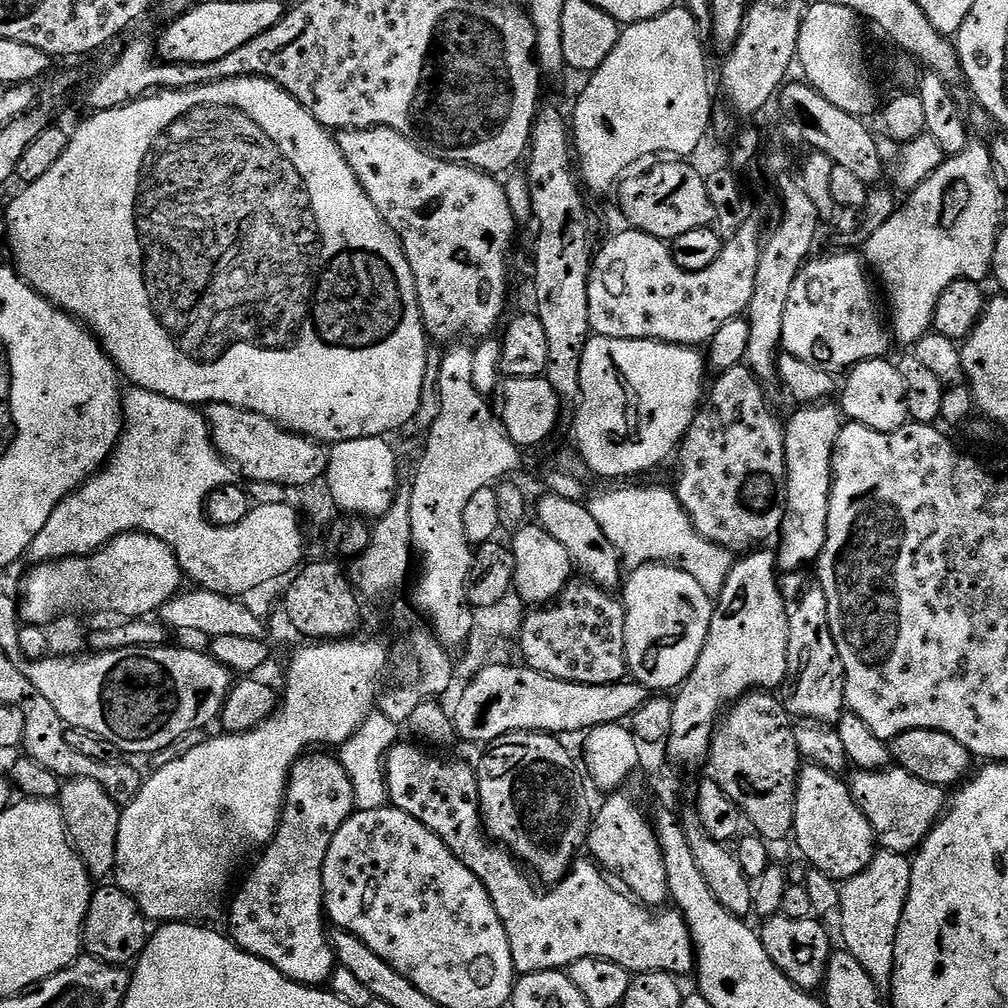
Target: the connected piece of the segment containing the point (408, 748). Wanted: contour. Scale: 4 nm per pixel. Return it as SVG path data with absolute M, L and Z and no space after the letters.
M397 742L387 752L383 766L388 787L387 799L391 807L418 818L422 826L440 836L444 845L479 878L482 886L486 886L494 902L494 910L498 910L498 918L502 918L504 929L510 938L510 954L514 958L517 973L568 970L580 959L609 960L631 974L668 972L671 976L684 978L687 972L689 975L695 969L696 950L692 946L692 935L681 912L660 912L664 910L653 910L649 905L641 904L639 900L621 891L604 869L591 858L577 859L572 871L555 885L554 890L541 890L507 848L489 840L484 824L480 821L477 769L460 760L439 760L438 757L423 752L424 748L419 743L412 743L414 744Z

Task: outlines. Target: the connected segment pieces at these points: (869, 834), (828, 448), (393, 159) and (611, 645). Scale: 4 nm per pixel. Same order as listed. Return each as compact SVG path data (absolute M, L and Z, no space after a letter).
M808 764L801 767L796 783L794 841L803 859L817 872L843 882L862 874L878 851L876 835L862 810L852 800L852 791L837 773Z
M835 403L809 404L797 407L795 410L797 412L784 424L784 461L786 462L788 493L786 494L786 514L778 533L780 548L775 549L780 593L788 602L800 599L806 587L806 581L800 572L806 571L811 564L813 567L819 561L822 550L826 546L826 530L830 518L830 494L832 493L832 455L842 427L842 412Z
M345 128L343 131L339 133L335 137L336 145L340 147L342 150L342 154L346 158L346 162L350 166L350 170L354 170L354 174L358 178L358 182L364 189L366 190L366 194L370 198L370 202L374 202L374 206L378 210L378 214L382 214L382 218L384 221L396 232L397 238L400 240L401 246L404 247L404 253L406 254L406 258L410 262L410 270L414 274L414 282L416 283L416 293L418 294L418 306L420 307L420 317L422 318L422 322L424 323L424 331L427 333L429 337L433 341L436 342L445 342L444 340L448 340L447 342L456 342L461 338L468 338L464 336L476 336L475 338L488 338L493 335L492 332L496 327L500 324L500 319L504 316L504 307L508 304L508 255L512 252L512 243L516 240L516 227L518 227L518 221L516 216L512 212L510 208L510 202L508 201L508 189L505 187L503 183L499 184L497 177L495 175L479 172L476 168L467 168L464 164L452 164L449 160L443 160L442 158L438 158L437 156L433 156L431 152L424 151L423 148L420 147L419 144L413 144L411 140L406 139L402 134L398 134L394 130L390 130L389 128Z
M573 578L554 602L533 607L524 617L518 640L527 667L562 682L606 686L629 675L624 601L591 580Z

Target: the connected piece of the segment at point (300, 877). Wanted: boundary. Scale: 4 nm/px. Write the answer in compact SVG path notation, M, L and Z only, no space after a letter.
M311 755L301 756L288 775L288 795L276 837L259 853L260 861L245 878L240 893L233 900L231 897L230 907L226 912L226 917L228 916L226 932L238 947L270 962L270 966L274 966L274 970L278 970L286 978L299 984L324 986L331 981L332 973L336 971L338 965L329 929L324 929L326 913L322 870L326 862L326 850L330 850L330 842L334 834L338 834L342 822L346 822L352 816L356 802L354 786L339 759L335 755Z

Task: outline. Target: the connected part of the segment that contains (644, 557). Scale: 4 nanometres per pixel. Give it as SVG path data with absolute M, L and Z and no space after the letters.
M671 487L612 488L589 499L587 506L629 569L651 563L671 564L690 574L708 596L715 598L722 594L734 563L733 553L698 534Z

